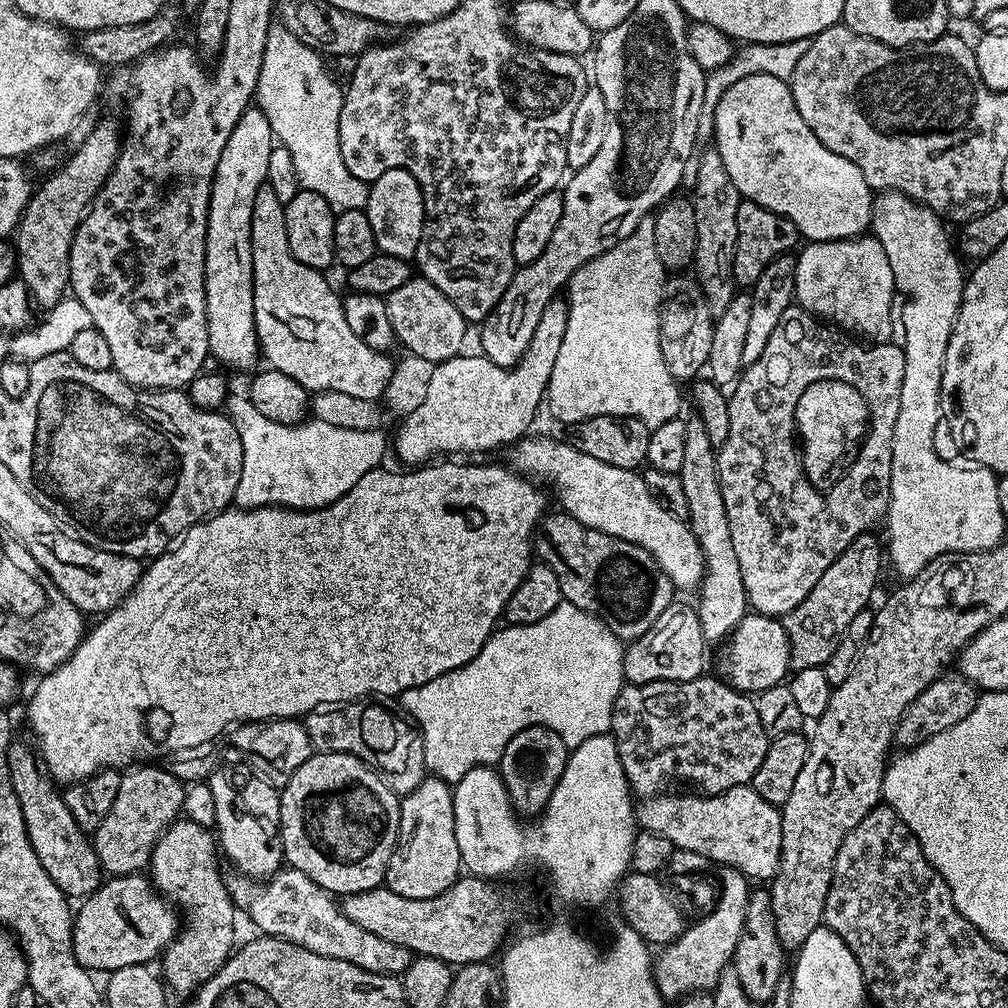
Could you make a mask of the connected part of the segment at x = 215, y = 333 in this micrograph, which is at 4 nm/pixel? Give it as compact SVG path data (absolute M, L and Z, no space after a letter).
M250 106L238 118L230 138L226 138L226 150L222 150L222 158L218 158L218 170L214 174L214 182L210 190L210 210L208 211L208 225L206 226L206 326L208 327L208 350L211 355L220 360L221 365L232 368L248 368L255 362L256 356L261 355L260 343L256 337L256 323L254 322L254 286L252 285L252 219L254 218L254 198L258 198L258 190L265 187L268 171L270 170L270 154L274 147L272 127L266 114L259 106Z

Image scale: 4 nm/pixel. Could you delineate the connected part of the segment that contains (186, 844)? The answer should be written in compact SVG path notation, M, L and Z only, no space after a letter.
M178 818L169 825L152 850L150 879L156 891L181 909L184 907L192 911L185 920L183 917L176 939L162 953L162 979L173 993L195 993L201 984L205 984L228 961L237 943L238 909L232 903L225 877L220 877L219 859L218 840L213 829L187 818Z

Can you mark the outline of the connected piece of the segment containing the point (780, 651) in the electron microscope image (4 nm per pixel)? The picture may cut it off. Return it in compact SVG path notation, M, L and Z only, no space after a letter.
M745 614L742 622L738 622L738 626L732 631L732 635L728 637L723 648L723 679L740 692L758 694L770 686L785 683L789 675L792 662L790 642L786 638L783 623L775 616Z

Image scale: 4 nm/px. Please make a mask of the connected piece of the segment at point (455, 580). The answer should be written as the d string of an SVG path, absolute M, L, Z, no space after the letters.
M432 462L427 466L416 466L411 470L400 470L404 472L387 472L384 466L376 468L370 474L362 474L342 498L330 502L325 508L309 508L301 510L298 508L277 508L269 506L267 508L237 508L229 506L222 512L209 516L207 520L202 520L184 533L182 539L175 546L163 552L161 556L155 557L143 569L141 577L129 594L116 608L104 613L97 619L96 625L89 627L84 633L84 641L74 650L74 654L62 666L58 666L53 672L39 677L40 685L36 688L36 693L32 696L32 701L28 704L28 724L32 727L32 732L36 735L35 743L41 758L46 762L48 771L53 780L61 785L73 784L76 780L88 778L101 772L104 768L123 769L133 762L156 762L159 756L163 758L171 757L172 753L183 748L204 748L208 746L215 736L220 736L229 731L233 726L245 723L250 720L291 720L293 718L303 718L310 712L317 711L325 706L339 706L348 703L349 700L359 700L368 698L375 694L380 698L396 698L407 688L417 688L434 678L438 678L443 672L458 670L466 666L482 650L482 646L488 641L492 633L497 631L504 615L504 608L510 602L514 590L518 590L520 583L526 578L529 568L534 563L534 549L532 546L532 534L536 531L537 524L540 523L541 516L545 515L544 496L535 488L529 477L521 476L519 472L511 467L500 464L440 464L444 462Z

